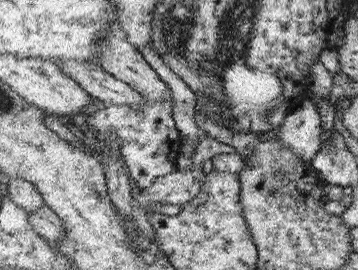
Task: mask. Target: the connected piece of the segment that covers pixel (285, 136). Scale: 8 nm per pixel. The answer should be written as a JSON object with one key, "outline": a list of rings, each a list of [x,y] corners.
{"outline":[[[295,109],[283,119],[278,129],[274,139],[296,152],[305,165],[310,165],[322,142],[321,115],[318,111]]]}

